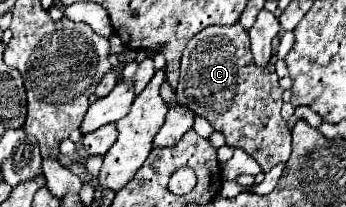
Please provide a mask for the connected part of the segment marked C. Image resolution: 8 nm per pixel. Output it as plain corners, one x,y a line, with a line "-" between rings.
239,23
231,27
207,27
187,43
181,57
181,77
175,95
179,105
185,105
195,115
211,121
215,131
225,135
229,147
243,149
261,165
265,173
271,171
277,163
287,163
291,155
291,131
287,121
281,117
283,89
279,87
279,78
273,64
266,67
255,65
249,49
249,35

